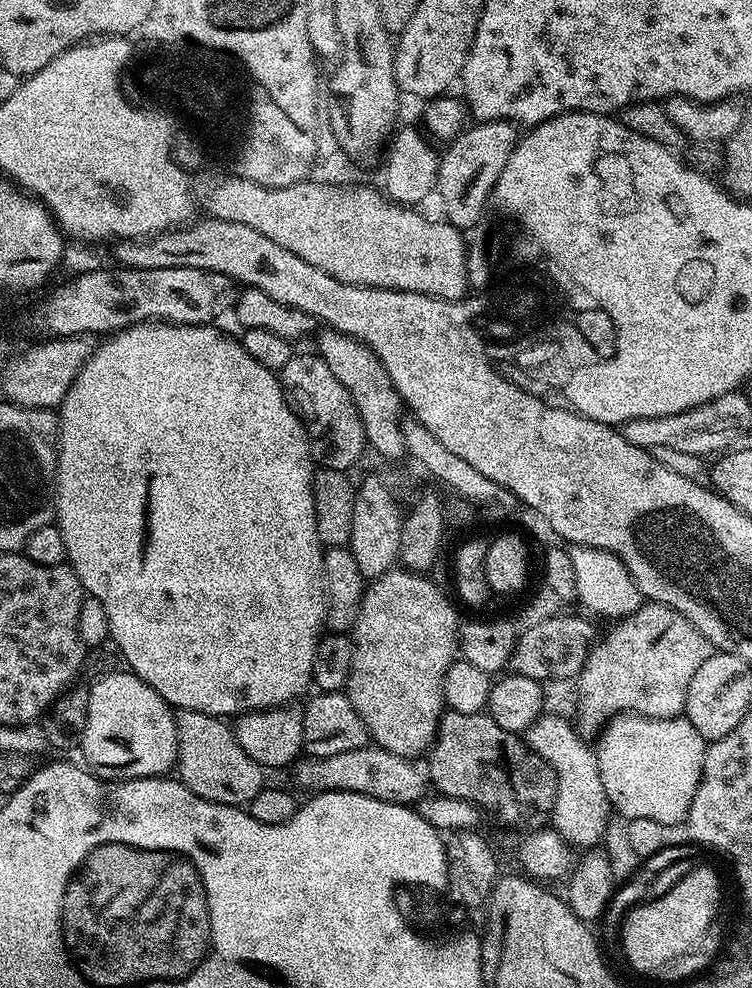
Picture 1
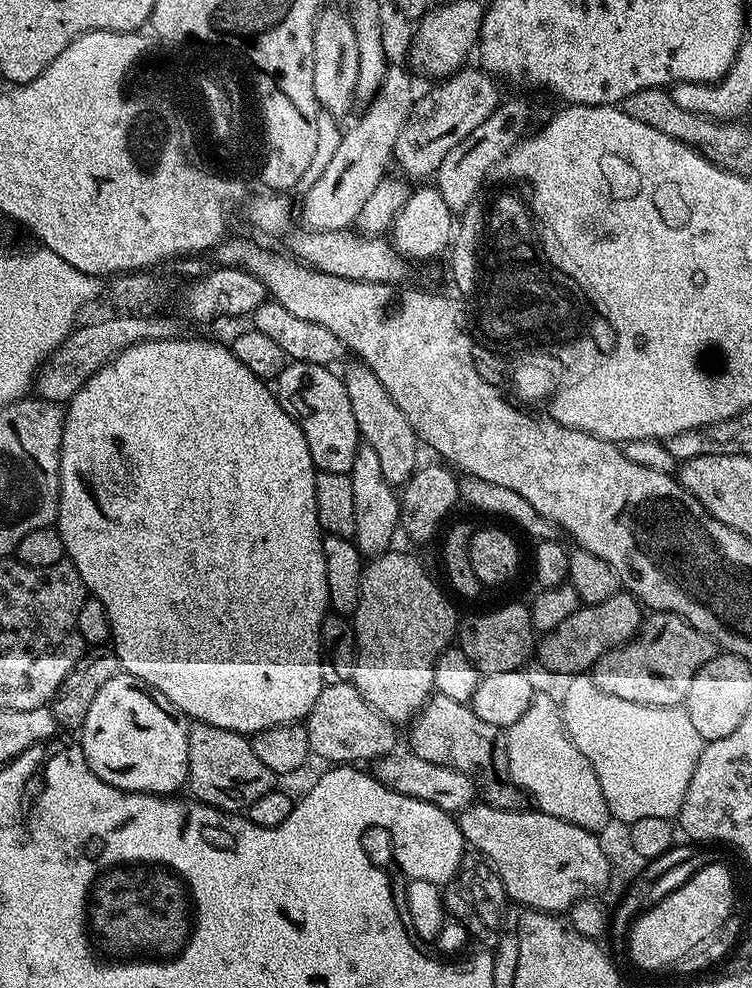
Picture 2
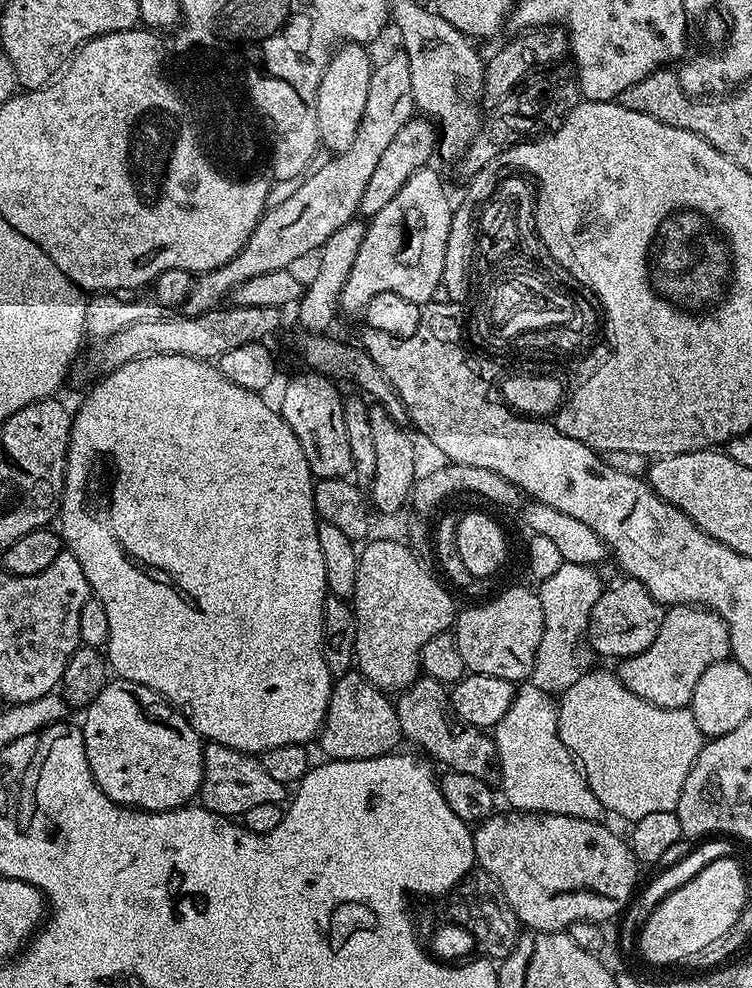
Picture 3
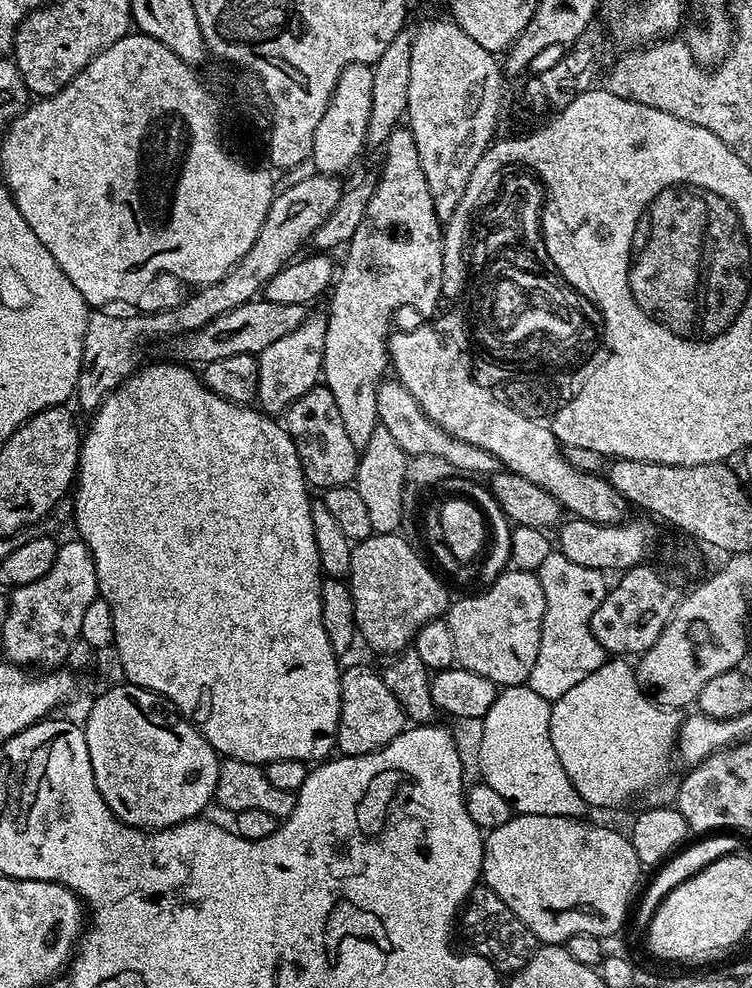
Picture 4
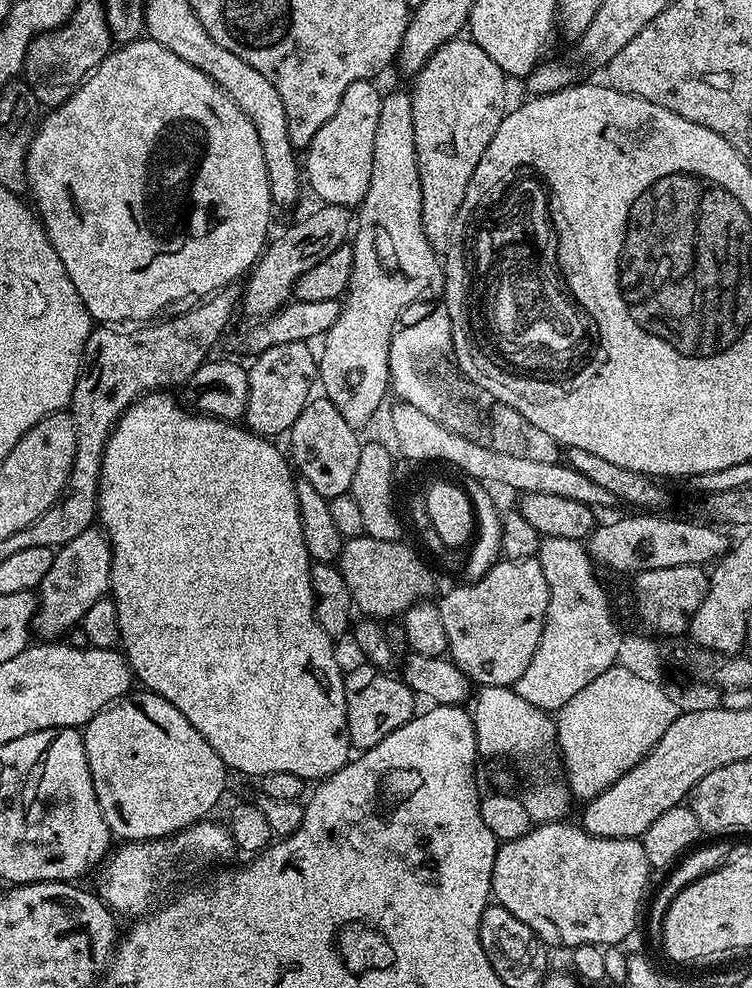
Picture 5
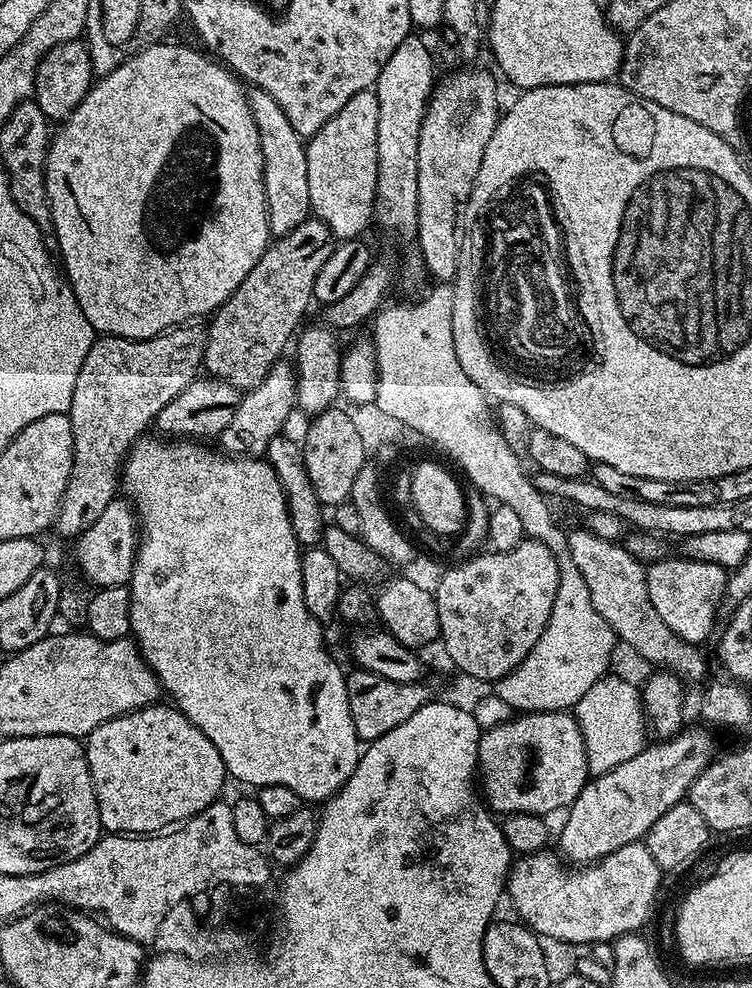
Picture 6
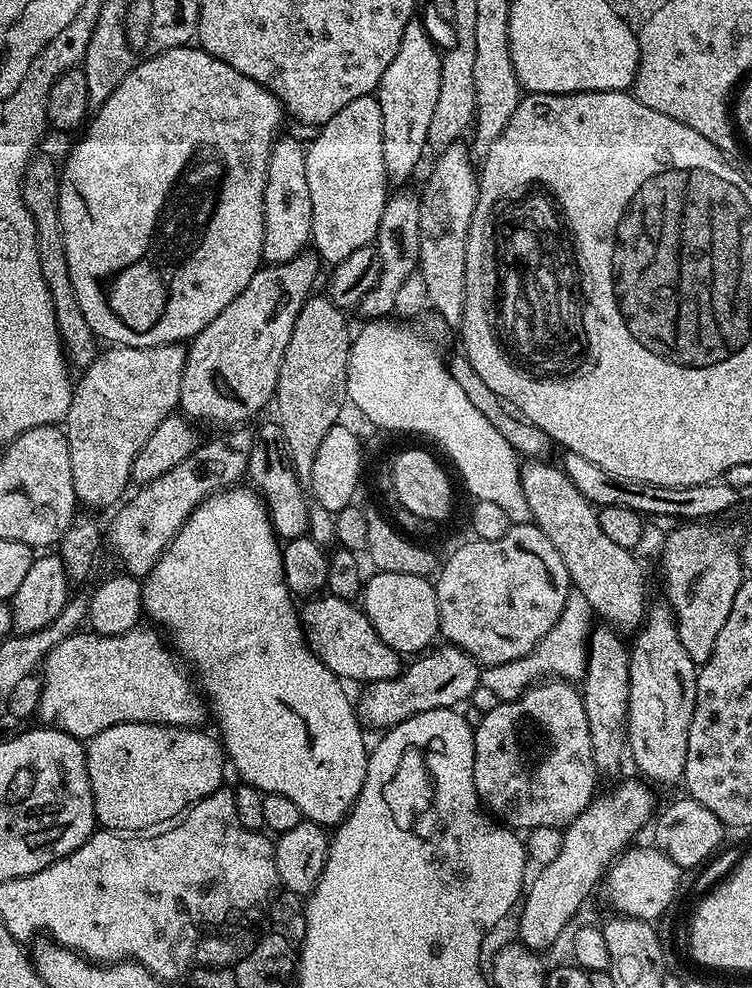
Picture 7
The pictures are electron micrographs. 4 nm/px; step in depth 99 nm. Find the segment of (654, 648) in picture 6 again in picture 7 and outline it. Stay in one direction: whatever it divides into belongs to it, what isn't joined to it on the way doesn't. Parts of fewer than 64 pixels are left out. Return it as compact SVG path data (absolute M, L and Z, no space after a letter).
M529 459L520 466L520 485L530 505L531 523L554 542L554 550L558 550L562 562L566 562L573 589L590 602L593 613L599 619L601 616L605 625L624 634L639 629L650 603L643 566L629 549L616 545L607 534L602 534L597 509L578 494L578 486L566 478L563 467L551 468L548 464L543 459Z

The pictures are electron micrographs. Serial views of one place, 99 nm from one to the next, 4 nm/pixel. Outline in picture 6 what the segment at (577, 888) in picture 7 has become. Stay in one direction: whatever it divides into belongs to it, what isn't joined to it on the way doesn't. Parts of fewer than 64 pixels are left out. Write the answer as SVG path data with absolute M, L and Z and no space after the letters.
M685 727L676 735L656 742L660 744L649 743L638 754L634 754L630 762L622 762L622 766L614 766L614 770L601 776L592 776L582 794L578 794L571 808L567 809L568 821L560 832L559 851L563 859L573 865L583 866L606 858L622 846L643 841L650 826L654 826L654 822L658 822L658 818L662 818L662 814L666 814L670 806L681 803L687 797L702 770L706 770L717 755L716 744L712 741L711 734L707 732L709 729L704 728Z

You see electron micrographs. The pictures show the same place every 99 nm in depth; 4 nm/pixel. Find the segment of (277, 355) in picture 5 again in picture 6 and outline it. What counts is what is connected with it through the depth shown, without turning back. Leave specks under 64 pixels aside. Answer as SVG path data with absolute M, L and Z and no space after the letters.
M281 358L254 386L251 390L240 397L240 405L234 410L234 418L226 430L218 438L221 449L229 456L254 456L263 457L267 453L270 442L285 431L284 428L291 418L292 412L297 411L296 407L296 370L287 359Z

